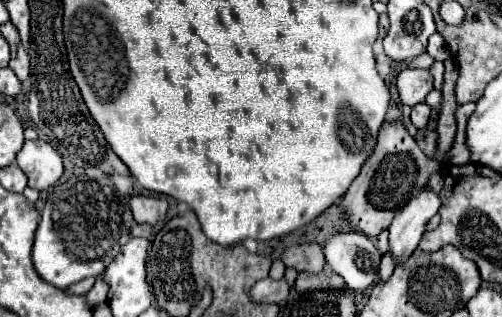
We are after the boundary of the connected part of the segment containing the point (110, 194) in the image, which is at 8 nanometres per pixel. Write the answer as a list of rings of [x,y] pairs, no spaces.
[[[73,176],[67,182],[55,186],[45,202],[41,226],[35,232],[31,250],[35,272],[45,282],[61,290],[81,282],[83,278],[97,278],[117,256],[121,246],[131,238],[131,224],[133,216],[127,198],[117,194],[117,188],[107,176]]]

